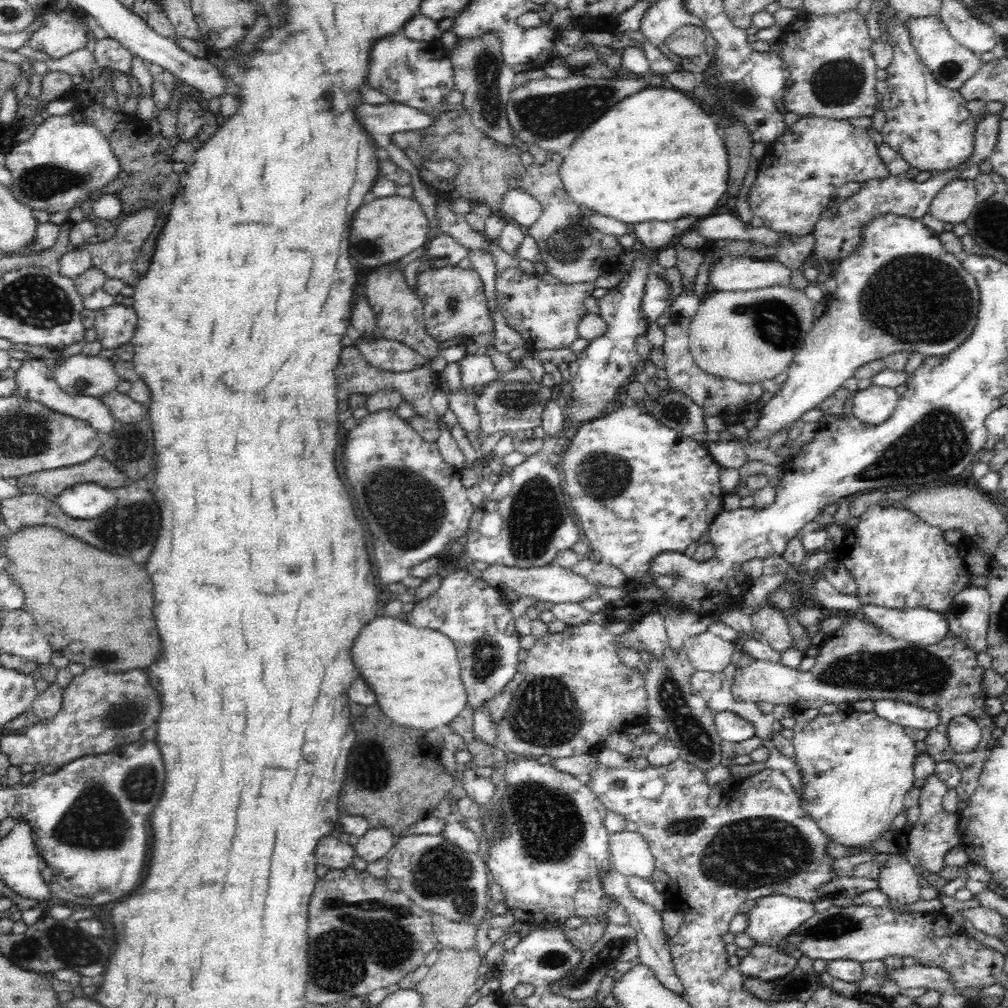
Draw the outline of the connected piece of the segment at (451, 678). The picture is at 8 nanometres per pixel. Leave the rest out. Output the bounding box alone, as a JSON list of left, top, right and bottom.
[352,614,468,730]

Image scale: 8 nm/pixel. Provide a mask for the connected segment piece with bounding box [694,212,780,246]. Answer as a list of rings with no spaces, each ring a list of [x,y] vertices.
[[[714,212],[706,218],[700,218],[694,230],[702,234],[708,242],[732,240],[732,242],[762,242],[766,246],[776,246],[776,242],[780,240],[780,232],[774,232],[766,226],[750,228],[750,224],[742,224],[736,212],[730,214]]]

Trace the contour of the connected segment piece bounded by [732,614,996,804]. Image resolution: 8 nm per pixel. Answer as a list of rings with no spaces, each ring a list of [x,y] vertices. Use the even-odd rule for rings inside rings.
[[[842,616],[844,624],[840,626],[840,630],[836,630],[832,636],[826,638],[824,646],[826,648],[826,666],[816,664],[812,668],[812,672],[802,672],[802,670],[792,670],[784,664],[774,664],[774,662],[764,662],[764,660],[756,660],[750,654],[742,652],[742,658],[738,662],[736,668],[736,678],[732,684],[732,696],[736,698],[736,702],[770,702],[770,704],[788,704],[790,708],[802,712],[808,708],[822,708],[824,704],[854,704],[858,700],[898,700],[898,702],[908,702],[914,704],[918,708],[926,708],[932,710],[940,716],[940,724],[934,728],[934,732],[930,732],[924,740],[924,752],[930,754],[934,760],[938,762],[954,762],[958,764],[960,772],[962,772],[962,780],[956,786],[958,792],[958,802],[966,802],[972,798],[972,794],[978,788],[978,778],[980,772],[984,768],[984,764],[988,762],[988,758],[992,756],[992,730],[996,728],[994,716],[986,714],[986,700],[990,696],[986,696],[984,688],[982,688],[982,676],[986,670],[982,670],[976,662],[978,652],[974,648],[970,648],[962,638],[958,636],[946,636],[942,642],[934,644],[934,646],[920,646],[914,642],[904,642],[904,640],[896,640],[890,634],[886,634],[886,630],[876,628],[874,624],[866,622],[866,620],[858,620],[852,616]],[[956,716],[970,716],[974,718],[980,728],[982,728],[982,742],[980,746],[976,746],[972,752],[968,754],[958,754],[952,750],[950,740],[948,740],[948,722]]]

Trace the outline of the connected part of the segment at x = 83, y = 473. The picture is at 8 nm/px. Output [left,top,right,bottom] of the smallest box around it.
[16,456,128,500]

